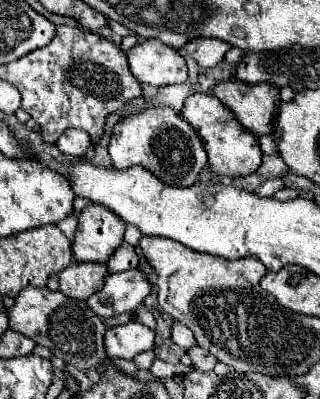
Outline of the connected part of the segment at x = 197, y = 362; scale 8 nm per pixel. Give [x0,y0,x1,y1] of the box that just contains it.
[186,345,216,371]

